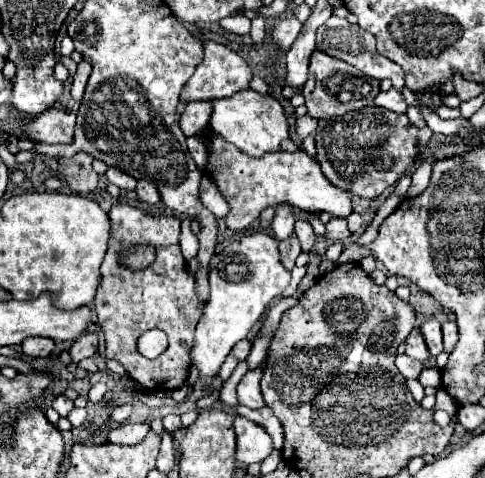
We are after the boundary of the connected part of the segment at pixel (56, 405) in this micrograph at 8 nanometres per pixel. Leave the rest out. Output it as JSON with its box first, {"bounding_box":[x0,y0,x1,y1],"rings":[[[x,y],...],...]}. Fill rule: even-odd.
{"bounding_box":[52,394,72,416],"rings":[[[56,394],[56,398],[52,400],[52,408],[60,414],[60,416],[66,416],[70,410],[72,410],[72,400],[68,398],[68,396],[64,396],[64,394]]]}

